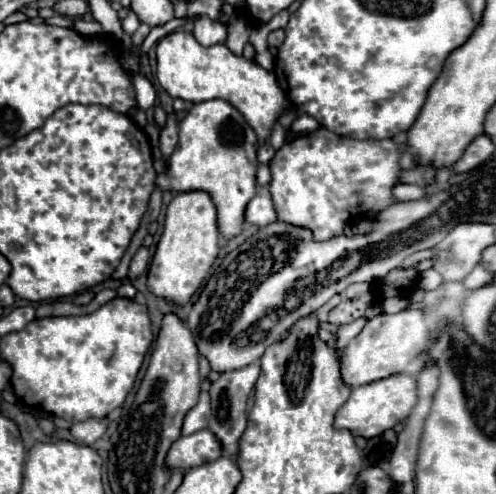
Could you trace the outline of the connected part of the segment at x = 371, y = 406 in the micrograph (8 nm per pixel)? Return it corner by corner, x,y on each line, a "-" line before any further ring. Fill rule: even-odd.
393,374
389,378
359,386
351,390
349,400
339,408
335,416
337,430
349,430
353,436
375,438
385,430
393,428
397,422
403,422
417,402
417,382
403,374

